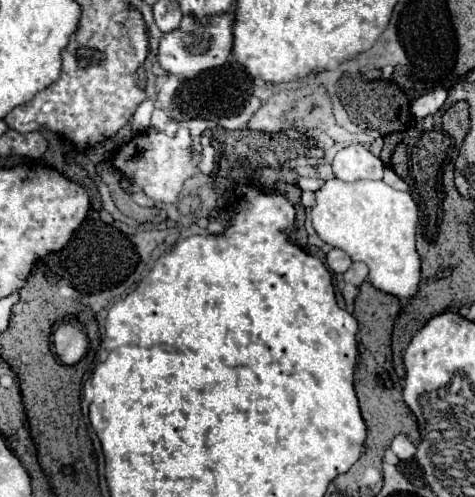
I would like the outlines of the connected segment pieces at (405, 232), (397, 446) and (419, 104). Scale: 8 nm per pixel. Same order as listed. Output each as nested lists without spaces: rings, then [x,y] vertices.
[[[326,179],[324,185],[314,191],[316,195],[316,205],[310,209],[312,215],[312,225],[322,241],[326,241],[332,247],[338,247],[346,251],[352,261],[362,261],[370,269],[370,283],[384,291],[398,295],[402,299],[408,299],[416,293],[418,281],[420,281],[420,257],[414,247],[414,233],[420,221],[418,207],[408,191],[398,191],[382,181],[354,181],[354,183],[344,183],[340,179]]]
[[[396,435],[392,445],[387,449],[384,456],[384,462],[397,465],[401,460],[412,459],[416,453],[416,447],[412,445],[412,441],[406,435]]]
[[[436,89],[436,91],[430,91],[430,93],[422,95],[422,97],[418,97],[418,99],[412,103],[412,107],[410,107],[412,115],[418,117],[418,119],[422,119],[422,117],[426,117],[426,115],[436,113],[436,111],[444,105],[446,95],[448,95],[446,89]]]

